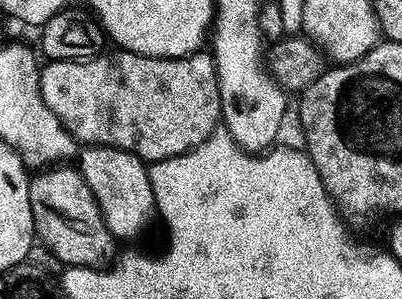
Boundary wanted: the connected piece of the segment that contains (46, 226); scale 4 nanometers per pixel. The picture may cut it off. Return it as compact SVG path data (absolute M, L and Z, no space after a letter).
M45 167L29 179L28 185L30 214L34 214L35 239L39 243L41 240L48 247L49 254L61 260L61 265L103 268L113 259L112 251L115 250L117 241L106 226L102 210L79 167Z

